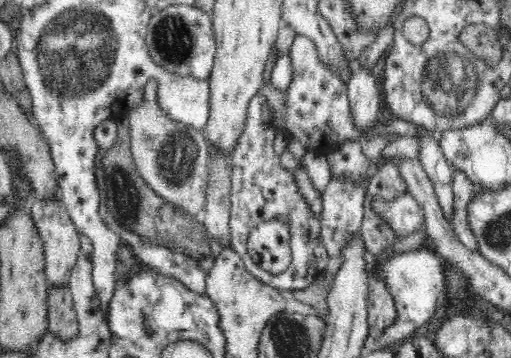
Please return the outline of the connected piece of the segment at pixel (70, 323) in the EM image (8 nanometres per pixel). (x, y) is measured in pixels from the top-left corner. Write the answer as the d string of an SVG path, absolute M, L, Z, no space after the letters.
M70 285L50 286L47 298L48 330L60 341L68 342L78 334L77 316Z

